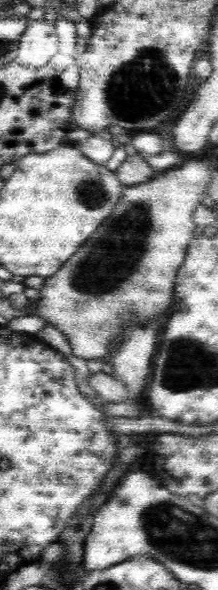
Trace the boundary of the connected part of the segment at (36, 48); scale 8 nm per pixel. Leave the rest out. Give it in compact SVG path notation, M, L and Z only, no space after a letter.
M34 20L24 30L18 47L18 59L24 65L44 67L58 51L58 37L48 20Z

